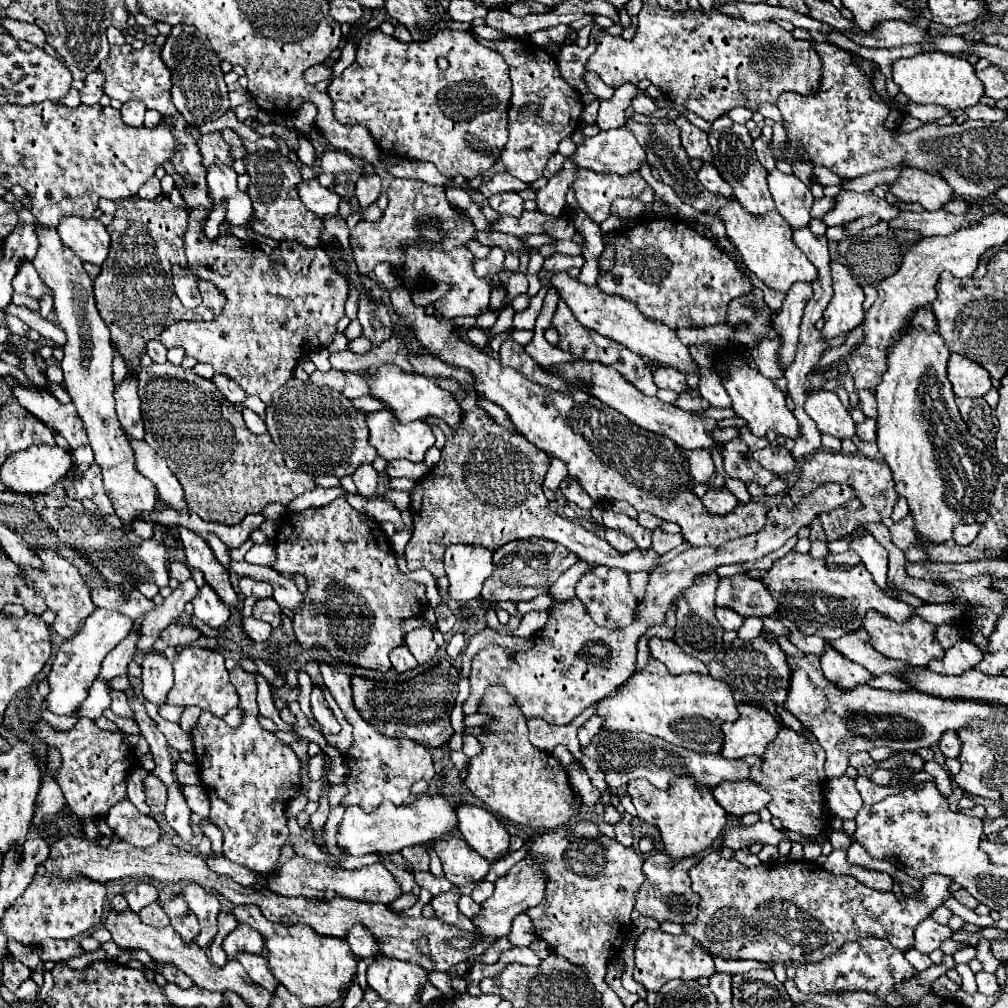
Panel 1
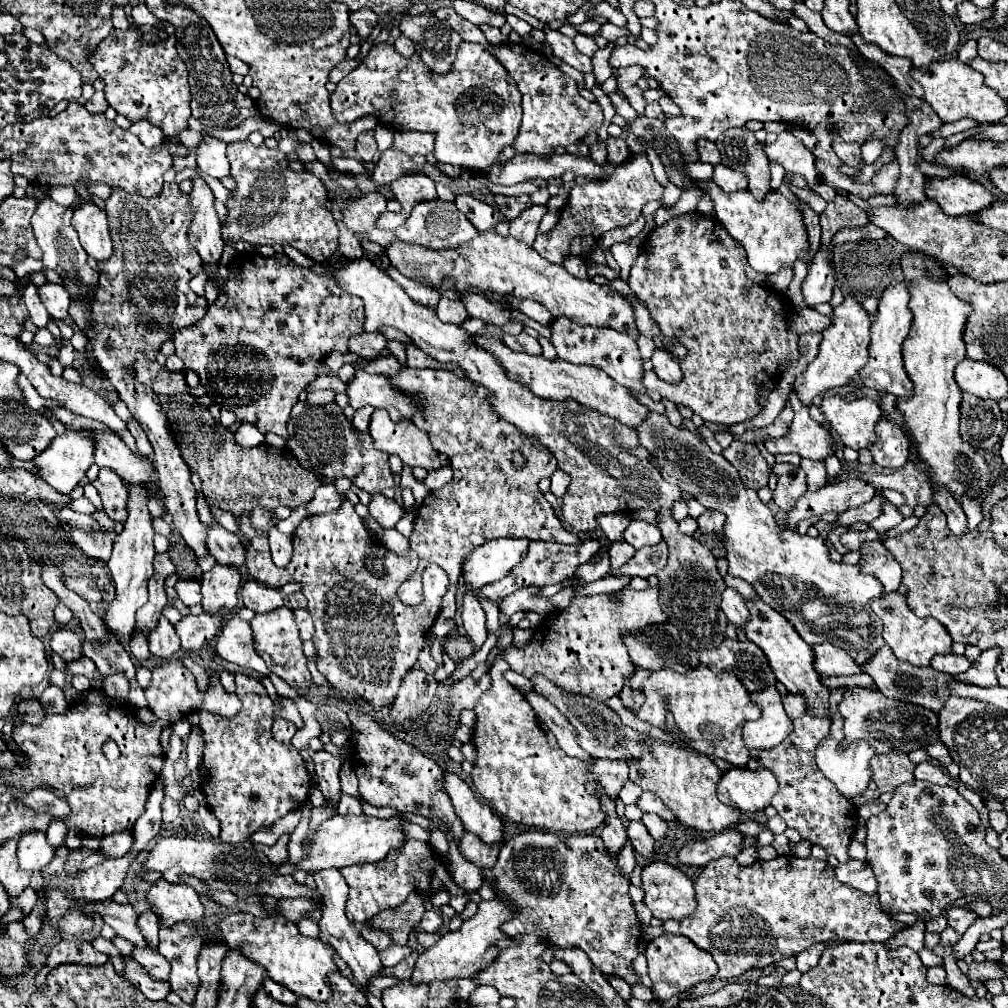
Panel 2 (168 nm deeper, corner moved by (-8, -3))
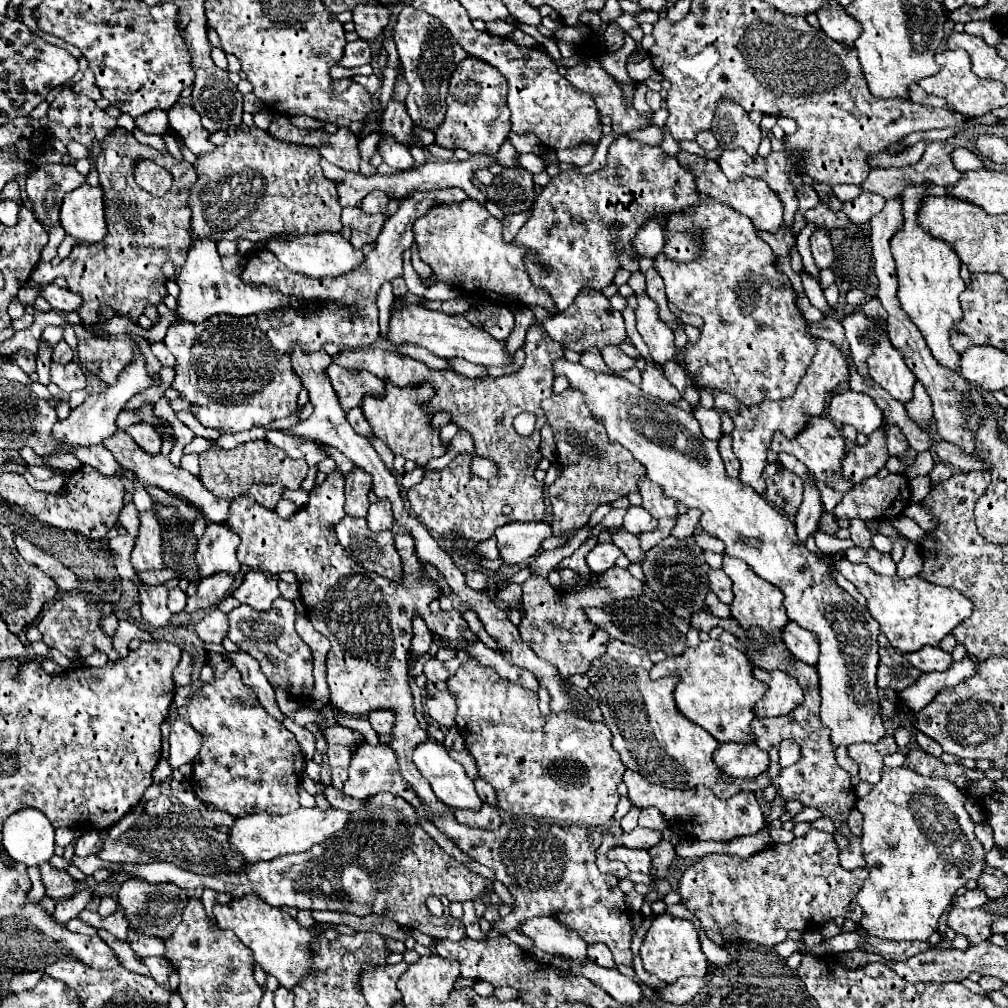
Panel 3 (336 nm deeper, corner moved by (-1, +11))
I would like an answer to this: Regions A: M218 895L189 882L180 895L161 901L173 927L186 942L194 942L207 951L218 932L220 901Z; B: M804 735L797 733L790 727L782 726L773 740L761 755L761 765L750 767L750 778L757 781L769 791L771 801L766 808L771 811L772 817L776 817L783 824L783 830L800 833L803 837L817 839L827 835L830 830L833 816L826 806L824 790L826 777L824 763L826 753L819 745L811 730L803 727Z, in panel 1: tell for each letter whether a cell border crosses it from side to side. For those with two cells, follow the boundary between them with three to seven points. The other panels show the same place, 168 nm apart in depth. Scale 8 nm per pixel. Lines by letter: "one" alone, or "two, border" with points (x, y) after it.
A: two, border (180, 895), (198, 923), (198, 932), (194, 942)
B: one

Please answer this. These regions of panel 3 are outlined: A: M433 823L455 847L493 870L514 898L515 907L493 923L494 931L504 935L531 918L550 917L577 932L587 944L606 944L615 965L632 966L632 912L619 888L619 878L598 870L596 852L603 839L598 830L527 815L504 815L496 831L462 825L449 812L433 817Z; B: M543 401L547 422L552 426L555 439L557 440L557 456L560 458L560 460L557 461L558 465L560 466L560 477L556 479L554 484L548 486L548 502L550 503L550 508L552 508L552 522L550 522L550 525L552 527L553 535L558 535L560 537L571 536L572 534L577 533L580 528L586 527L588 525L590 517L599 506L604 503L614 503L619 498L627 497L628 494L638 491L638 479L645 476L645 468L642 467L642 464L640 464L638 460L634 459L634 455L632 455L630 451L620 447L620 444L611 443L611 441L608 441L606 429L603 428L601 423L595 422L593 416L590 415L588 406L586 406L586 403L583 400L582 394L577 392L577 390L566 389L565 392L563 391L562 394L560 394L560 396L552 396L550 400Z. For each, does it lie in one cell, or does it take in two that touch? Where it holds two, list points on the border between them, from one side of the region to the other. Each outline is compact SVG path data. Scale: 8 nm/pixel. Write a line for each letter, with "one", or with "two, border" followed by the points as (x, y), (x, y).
A: one
B: one

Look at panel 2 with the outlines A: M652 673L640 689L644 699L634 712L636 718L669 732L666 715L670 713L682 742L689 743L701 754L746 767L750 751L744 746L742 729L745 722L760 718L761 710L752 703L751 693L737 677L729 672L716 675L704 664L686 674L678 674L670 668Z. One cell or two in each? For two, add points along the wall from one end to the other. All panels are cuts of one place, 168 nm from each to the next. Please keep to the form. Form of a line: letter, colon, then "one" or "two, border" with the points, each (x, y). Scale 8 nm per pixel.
A: one

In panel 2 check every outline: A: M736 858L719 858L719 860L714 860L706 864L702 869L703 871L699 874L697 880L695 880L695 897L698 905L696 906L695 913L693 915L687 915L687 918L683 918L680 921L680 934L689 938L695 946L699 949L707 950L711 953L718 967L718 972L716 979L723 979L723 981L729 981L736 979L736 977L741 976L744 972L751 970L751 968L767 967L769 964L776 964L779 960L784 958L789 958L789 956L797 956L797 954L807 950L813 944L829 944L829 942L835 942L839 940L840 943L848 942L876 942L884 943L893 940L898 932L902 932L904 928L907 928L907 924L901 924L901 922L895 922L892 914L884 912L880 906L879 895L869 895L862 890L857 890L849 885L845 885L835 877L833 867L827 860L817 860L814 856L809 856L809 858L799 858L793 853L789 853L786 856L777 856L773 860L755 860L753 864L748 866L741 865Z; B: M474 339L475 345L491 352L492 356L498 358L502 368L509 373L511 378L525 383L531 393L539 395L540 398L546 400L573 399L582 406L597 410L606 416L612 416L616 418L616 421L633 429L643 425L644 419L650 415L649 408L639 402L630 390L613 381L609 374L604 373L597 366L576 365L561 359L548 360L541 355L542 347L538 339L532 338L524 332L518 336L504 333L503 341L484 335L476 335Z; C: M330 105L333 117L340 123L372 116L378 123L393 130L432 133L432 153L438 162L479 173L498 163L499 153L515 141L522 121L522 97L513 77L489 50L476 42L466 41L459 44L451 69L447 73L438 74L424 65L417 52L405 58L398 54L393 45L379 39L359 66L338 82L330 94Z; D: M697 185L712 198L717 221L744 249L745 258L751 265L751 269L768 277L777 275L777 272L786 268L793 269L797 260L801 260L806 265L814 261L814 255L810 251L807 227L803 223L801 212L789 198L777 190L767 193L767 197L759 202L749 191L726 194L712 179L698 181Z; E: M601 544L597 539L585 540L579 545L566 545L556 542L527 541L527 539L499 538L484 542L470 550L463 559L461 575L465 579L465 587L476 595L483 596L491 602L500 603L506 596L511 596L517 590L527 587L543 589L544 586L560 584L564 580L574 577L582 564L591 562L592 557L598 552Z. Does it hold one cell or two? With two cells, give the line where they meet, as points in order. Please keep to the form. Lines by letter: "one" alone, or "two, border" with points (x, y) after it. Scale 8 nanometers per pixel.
A: one
B: two, border (501, 341), (514, 351), (540, 355)
C: one
D: one
E: two, border (530, 541), (519, 563), (506, 576), (485, 585), (480, 590), (480, 594)

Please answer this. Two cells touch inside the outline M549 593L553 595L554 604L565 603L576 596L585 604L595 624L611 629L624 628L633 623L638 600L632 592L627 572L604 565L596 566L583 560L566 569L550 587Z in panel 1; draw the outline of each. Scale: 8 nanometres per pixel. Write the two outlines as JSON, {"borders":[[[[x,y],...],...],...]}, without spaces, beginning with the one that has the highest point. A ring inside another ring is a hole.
{"borders":[[[[583,560],[577,561],[569,569],[566,569],[565,573],[560,575],[549,589],[549,593],[553,595],[554,604],[565,603],[567,600],[573,599],[576,596],[575,587],[578,586],[579,580],[595,569],[596,564],[590,564]]],[[[599,565],[594,571],[590,571],[590,574],[584,575],[575,589],[576,597],[585,604],[595,624],[618,629],[633,623],[638,597],[632,592],[627,572]]]]}

